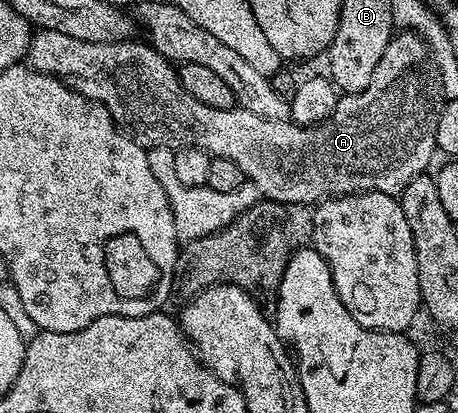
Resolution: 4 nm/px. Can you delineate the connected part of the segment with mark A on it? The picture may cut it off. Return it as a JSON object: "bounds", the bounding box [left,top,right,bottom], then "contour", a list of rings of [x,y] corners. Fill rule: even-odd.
{"bounds":[25,30,439,206],"contour":[[[39,30],[31,37],[31,47],[27,49],[25,57],[26,63],[30,67],[36,68],[41,74],[46,76],[55,76],[65,86],[72,88],[74,92],[79,92],[85,98],[97,101],[101,106],[105,106],[105,110],[109,110],[111,119],[119,125],[120,129],[126,130],[131,139],[135,140],[143,148],[200,148],[205,150],[207,155],[220,156],[221,158],[229,158],[233,162],[237,162],[237,166],[241,166],[241,174],[250,183],[255,185],[259,191],[260,197],[276,200],[282,204],[305,204],[315,206],[320,201],[332,199],[336,196],[356,196],[362,192],[380,192],[381,194],[389,194],[398,198],[405,190],[405,186],[409,186],[415,180],[416,176],[422,176],[428,171],[427,167],[431,164],[431,155],[436,155],[436,146],[431,142],[431,136],[437,138],[437,122],[439,121],[439,113],[437,111],[437,103],[431,96],[427,96],[431,91],[436,91],[437,80],[434,75],[427,73],[427,64],[429,68],[429,49],[427,43],[415,32],[399,30],[394,33],[389,42],[389,46],[385,46],[385,54],[381,54],[381,62],[377,62],[377,70],[373,70],[373,78],[369,82],[369,86],[360,92],[352,92],[350,94],[340,95],[337,106],[331,110],[331,115],[326,120],[319,121],[314,126],[304,126],[297,124],[291,120],[285,122],[269,122],[265,118],[257,118],[257,114],[249,114],[249,110],[241,107],[233,107],[231,109],[218,109],[214,106],[207,106],[203,102],[199,102],[188,94],[179,81],[179,73],[176,65],[172,61],[166,60],[156,48],[152,48],[146,42],[135,44],[134,39],[123,41],[121,44],[102,44],[101,42],[85,42],[81,38],[69,38],[69,34],[61,34],[57,30]]]}

